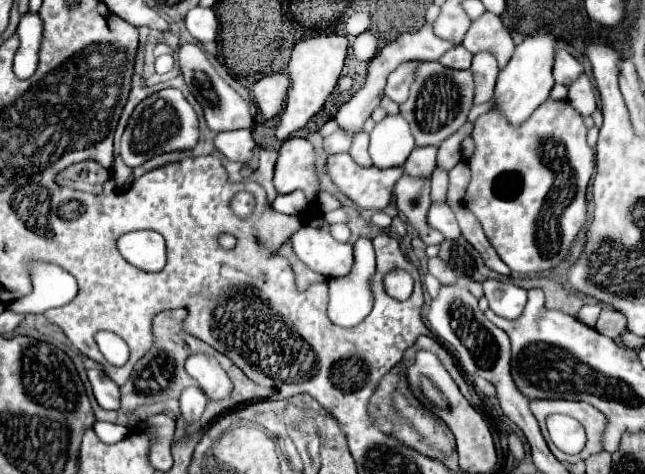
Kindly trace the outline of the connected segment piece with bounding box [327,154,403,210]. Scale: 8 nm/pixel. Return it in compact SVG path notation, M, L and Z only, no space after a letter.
M333 154L327 160L327 172L359 208L383 210L391 202L393 186L403 168L363 168L349 154Z

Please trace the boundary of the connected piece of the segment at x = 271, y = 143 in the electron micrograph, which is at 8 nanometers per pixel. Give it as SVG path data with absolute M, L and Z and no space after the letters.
M277 118L275 120L261 120L261 126L255 126L255 140L261 148L273 148L277 150L281 146L279 140L275 140L275 126L277 126Z

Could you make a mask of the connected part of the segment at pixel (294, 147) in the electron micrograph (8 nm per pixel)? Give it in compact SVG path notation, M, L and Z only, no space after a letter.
M305 138L285 140L279 150L279 160L275 166L275 188L279 194L291 194L301 190L309 200L307 220L319 216L317 194L319 194L319 176L315 168L315 150Z

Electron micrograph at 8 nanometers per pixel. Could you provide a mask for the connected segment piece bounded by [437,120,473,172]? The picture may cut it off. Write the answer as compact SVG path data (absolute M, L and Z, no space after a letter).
M465 122L457 132L451 135L445 142L439 146L439 154L437 154L437 168L449 172L459 160L461 160L461 152L459 152L459 146L473 130L473 122Z

